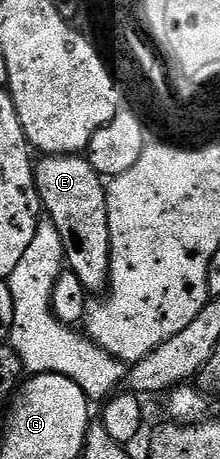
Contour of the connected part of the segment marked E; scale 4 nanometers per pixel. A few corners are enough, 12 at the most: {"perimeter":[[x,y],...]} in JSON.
{"perimeter":[[79,154],[43,156],[41,208],[67,270],[107,292],[105,180]]}

